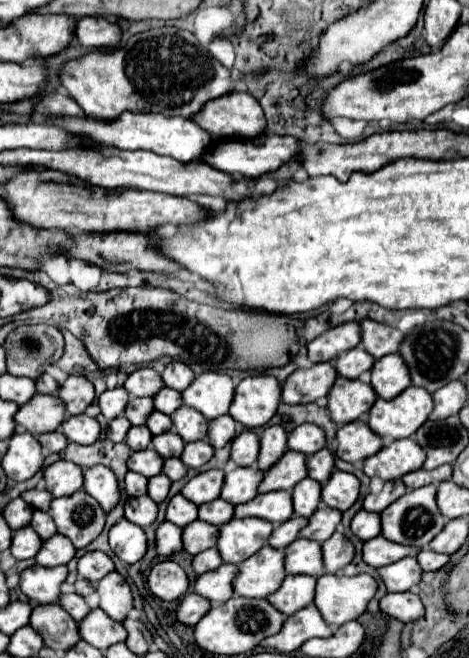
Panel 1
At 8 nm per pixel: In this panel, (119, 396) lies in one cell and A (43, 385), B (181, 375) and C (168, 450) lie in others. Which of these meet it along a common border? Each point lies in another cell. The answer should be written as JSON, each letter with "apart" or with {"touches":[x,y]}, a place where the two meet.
{"A":"apart","B":"apart","C":"apart"}

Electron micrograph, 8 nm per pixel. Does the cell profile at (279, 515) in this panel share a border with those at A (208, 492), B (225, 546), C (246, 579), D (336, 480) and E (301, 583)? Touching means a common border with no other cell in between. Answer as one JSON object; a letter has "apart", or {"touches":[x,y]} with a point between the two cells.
{"A":"apart","B":{"touches":[257,517]},"C":"apart","D":"apart","E":"apart"}

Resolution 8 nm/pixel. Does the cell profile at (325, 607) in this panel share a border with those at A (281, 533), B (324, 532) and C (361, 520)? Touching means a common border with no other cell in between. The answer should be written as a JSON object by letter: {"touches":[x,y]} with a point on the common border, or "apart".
{"A":"apart","B":"apart","C":"apart"}

